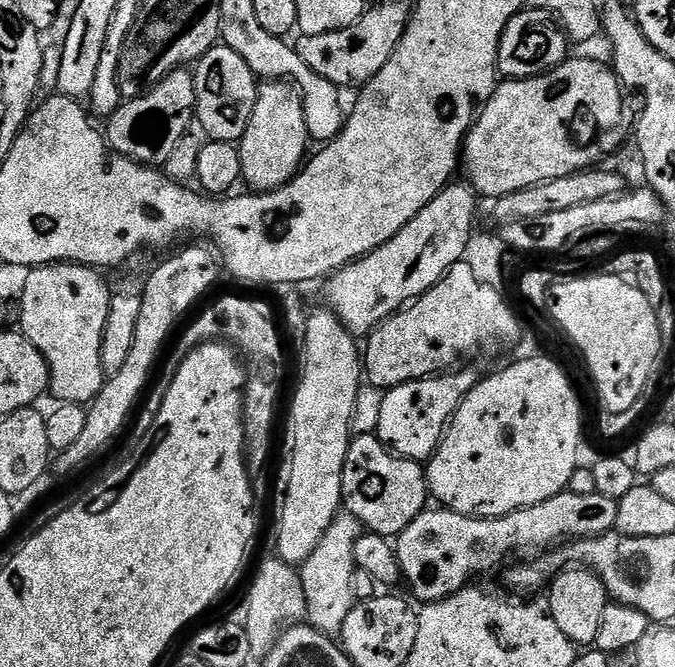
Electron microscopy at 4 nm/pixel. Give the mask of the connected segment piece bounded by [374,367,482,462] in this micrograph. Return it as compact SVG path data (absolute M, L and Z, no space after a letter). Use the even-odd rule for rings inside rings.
M463 368L425 376L423 380L411 380L387 389L382 398L382 411L378 413L378 426L374 433L376 439L397 456L404 456L407 460L427 461L444 439L444 433L462 401L482 379L482 372L478 369Z

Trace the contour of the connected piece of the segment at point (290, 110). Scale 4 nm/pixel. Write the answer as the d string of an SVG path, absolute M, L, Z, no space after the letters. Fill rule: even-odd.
M270 80L261 83L256 90L256 101L254 102L254 114L250 114L250 122L238 141L240 157L242 158L242 180L249 184L253 193L273 192L288 184L295 178L309 155L308 144L310 137L306 126L306 114L302 106L300 89L287 80Z

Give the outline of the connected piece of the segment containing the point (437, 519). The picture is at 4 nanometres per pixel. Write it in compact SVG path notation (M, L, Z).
M565 490L548 500L538 500L529 508L518 508L506 516L488 520L475 520L472 516L463 516L460 510L443 506L434 508L421 512L394 540L403 583L408 583L409 590L420 602L435 602L452 596L469 587L475 576L494 571L515 552L540 554L565 542L601 536L613 531L618 520L618 501L598 491L574 494Z

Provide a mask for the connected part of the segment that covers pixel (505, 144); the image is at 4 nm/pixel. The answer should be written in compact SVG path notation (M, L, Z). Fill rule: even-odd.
M569 58L540 76L527 76L525 80L508 78L497 83L494 94L484 101L464 138L462 176L464 172L463 179L472 191L481 197L509 196L554 178L566 178L576 172L595 169L603 165L600 163L607 156L614 155L624 144L625 93L615 71L605 64Z

